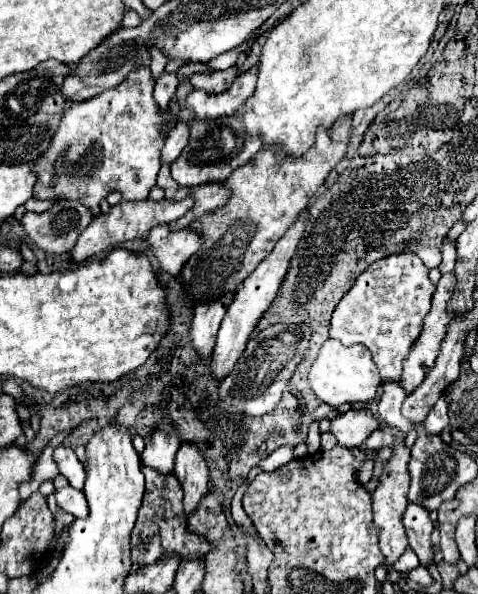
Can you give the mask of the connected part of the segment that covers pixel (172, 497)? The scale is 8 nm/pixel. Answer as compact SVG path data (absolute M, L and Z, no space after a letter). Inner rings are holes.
M141 467L145 475L145 495L143 505L137 515L137 523L131 533L131 561L139 567L157 563L163 555L179 555L185 561L199 561L211 550L208 541L199 539L195 533L187 529L187 519L183 513L183 489L173 473L161 475L151 467Z

